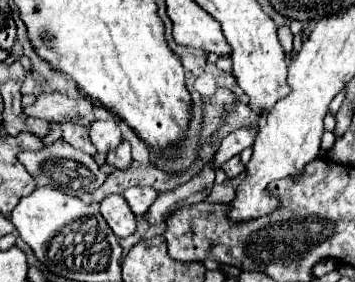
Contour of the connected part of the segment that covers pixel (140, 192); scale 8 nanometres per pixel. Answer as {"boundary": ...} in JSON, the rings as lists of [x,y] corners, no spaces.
{"boundary":[[[133,187],[133,189],[127,189],[123,193],[123,197],[127,199],[131,211],[137,217],[143,217],[149,211],[149,207],[153,205],[153,201],[157,197],[157,191],[155,189],[149,189],[149,187]]]}

